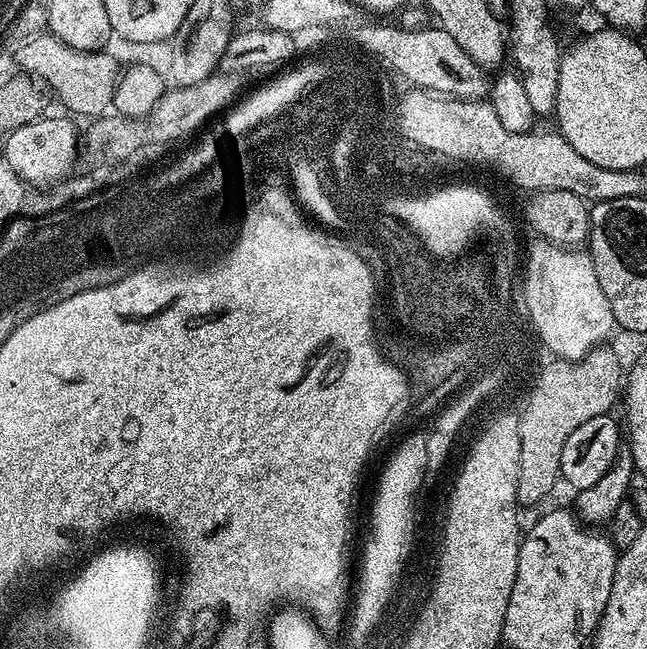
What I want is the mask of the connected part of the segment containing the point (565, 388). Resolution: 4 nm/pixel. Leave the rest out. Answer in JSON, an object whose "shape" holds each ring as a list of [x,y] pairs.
{"shape":[[[609,346],[595,348],[580,361],[573,362],[569,360],[553,359],[552,363],[546,365],[540,372],[534,385],[531,385],[529,391],[532,394],[532,400],[528,404],[528,418],[524,416],[524,426],[522,433],[522,446],[520,460],[520,478],[517,501],[521,504],[534,504],[546,497],[557,484],[560,478],[560,464],[562,452],[560,446],[566,444],[566,439],[584,422],[591,418],[607,415],[612,406],[622,392],[622,383],[624,380],[624,368],[620,366],[620,360],[617,354]]]}

